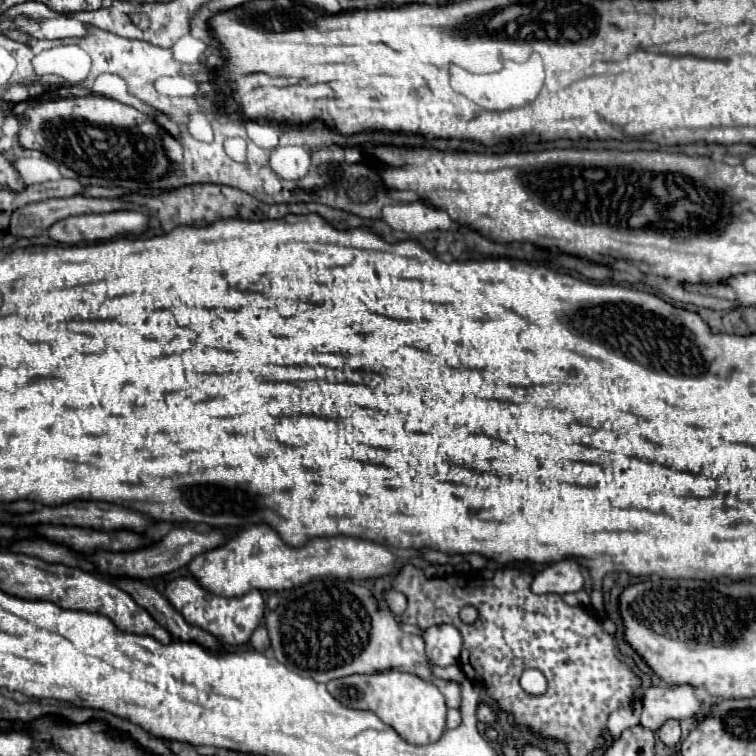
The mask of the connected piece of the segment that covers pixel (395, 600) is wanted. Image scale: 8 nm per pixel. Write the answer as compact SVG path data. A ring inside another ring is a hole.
M387 591L385 593L385 599L387 599L387 605L391 609L391 613L395 617L399 617L403 611L405 611L405 605L407 605L407 597L399 591Z

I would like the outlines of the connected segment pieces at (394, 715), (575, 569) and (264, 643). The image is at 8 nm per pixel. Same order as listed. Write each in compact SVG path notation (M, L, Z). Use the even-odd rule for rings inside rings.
M395 669L371 673L371 675L349 675L349 677L333 679L331 683L327 683L327 689L345 707L375 711L379 719L383 719L383 723L395 727L399 735L403 735L407 741L415 745L433 743L445 731L445 713L447 713L445 697L435 685L419 679L417 675Z
M563 559L559 563L547 565L543 571L539 571L533 577L531 591L537 595L543 593L575 593L583 587L583 577L579 571L579 565L573 559Z
M259 625L257 629L255 629L255 633L253 633L253 637L251 637L251 645L253 645L253 649L255 651L263 651L263 653L267 653L269 651L269 637L267 637L267 629L263 627L263 625Z

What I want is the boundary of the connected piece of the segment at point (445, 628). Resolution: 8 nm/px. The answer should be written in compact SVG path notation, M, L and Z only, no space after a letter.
M435 625L423 633L427 645L427 657L433 665L447 667L459 661L463 649L463 637L453 625Z

